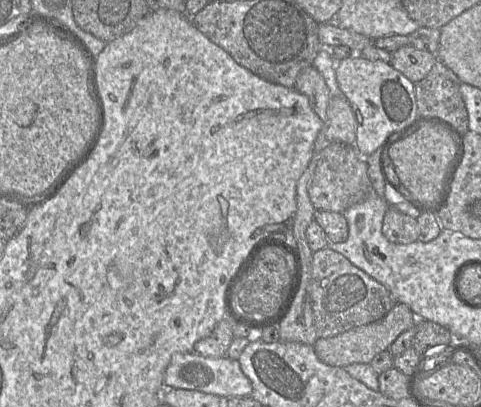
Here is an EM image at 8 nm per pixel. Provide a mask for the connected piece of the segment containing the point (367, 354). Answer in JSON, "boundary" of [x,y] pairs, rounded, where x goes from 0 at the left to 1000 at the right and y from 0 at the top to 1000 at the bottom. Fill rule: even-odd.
{"boundary":[[[823,744],[796,781],[692,828],[661,830],[651,855],[661,880],[680,897],[715,904],[734,892],[769,894],[784,870],[807,860],[834,818],[863,801],[867,786],[869,781],[846,749]]]}

